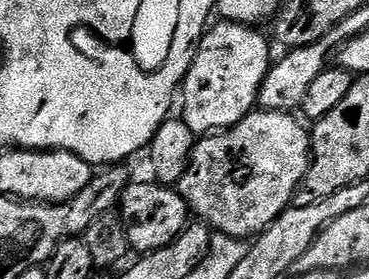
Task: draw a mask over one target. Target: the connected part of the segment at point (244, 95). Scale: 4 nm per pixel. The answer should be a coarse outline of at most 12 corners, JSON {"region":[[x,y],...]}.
{"region":[[211,24],[180,86],[195,135],[255,112],[272,64],[257,28]]}

